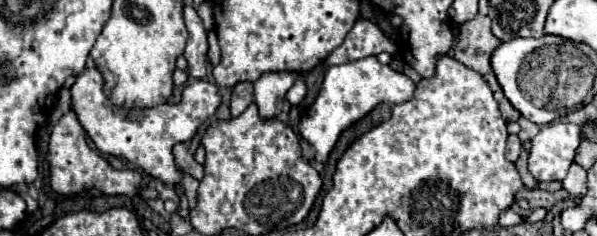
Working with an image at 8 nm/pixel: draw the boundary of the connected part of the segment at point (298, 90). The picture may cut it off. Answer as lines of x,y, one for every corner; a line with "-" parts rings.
300,77
300,79
296,81
296,85
286,93
286,101
290,101
292,105
298,105
298,103
304,99
304,95
306,95
306,83
304,83
304,79

